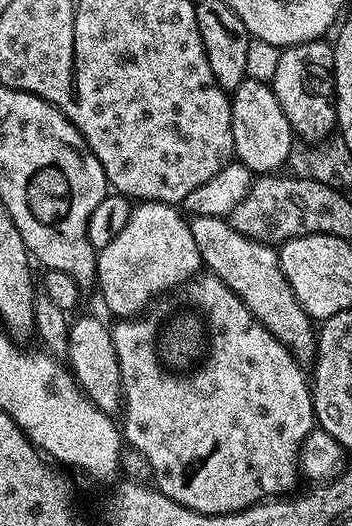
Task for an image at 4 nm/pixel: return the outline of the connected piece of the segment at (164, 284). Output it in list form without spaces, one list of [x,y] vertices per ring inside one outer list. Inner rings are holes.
[[[140,201],[131,208],[128,223],[108,247],[96,253],[96,286],[102,292],[102,301],[118,319],[136,317],[159,295],[169,294],[171,289],[189,281],[203,268],[200,251],[196,251],[196,241],[192,239],[190,221],[178,214],[179,210],[163,201]]]

